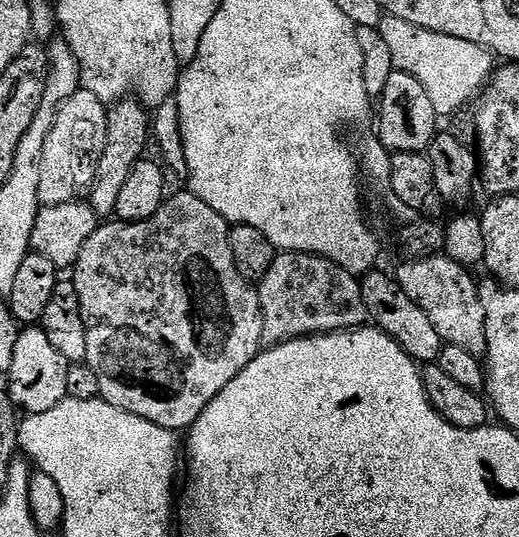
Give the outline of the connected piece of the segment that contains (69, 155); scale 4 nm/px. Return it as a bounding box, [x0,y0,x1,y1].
[39,88,108,205]

